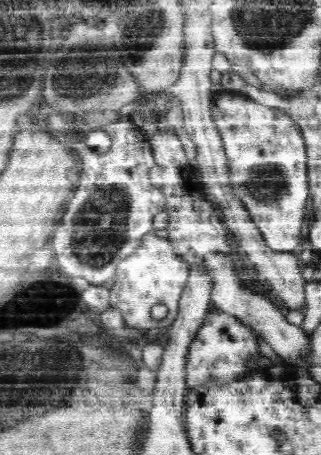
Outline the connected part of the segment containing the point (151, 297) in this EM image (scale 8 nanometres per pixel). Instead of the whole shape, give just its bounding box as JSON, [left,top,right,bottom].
[110,231,189,330]

